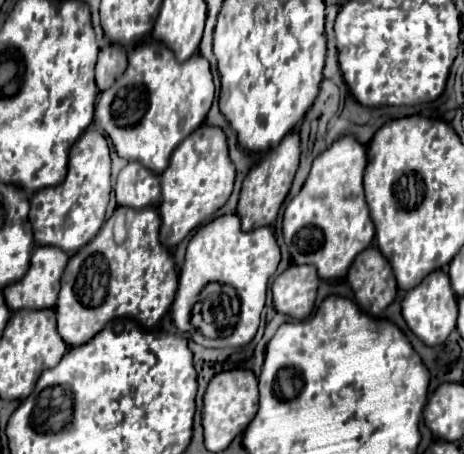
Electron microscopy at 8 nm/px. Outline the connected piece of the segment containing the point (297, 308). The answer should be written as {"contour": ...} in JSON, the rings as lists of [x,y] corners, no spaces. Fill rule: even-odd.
{"contour":[[[308,264],[288,266],[272,282],[274,308],[298,320],[308,318],[316,302],[318,284],[320,284],[320,278],[314,266],[308,266]]]}

